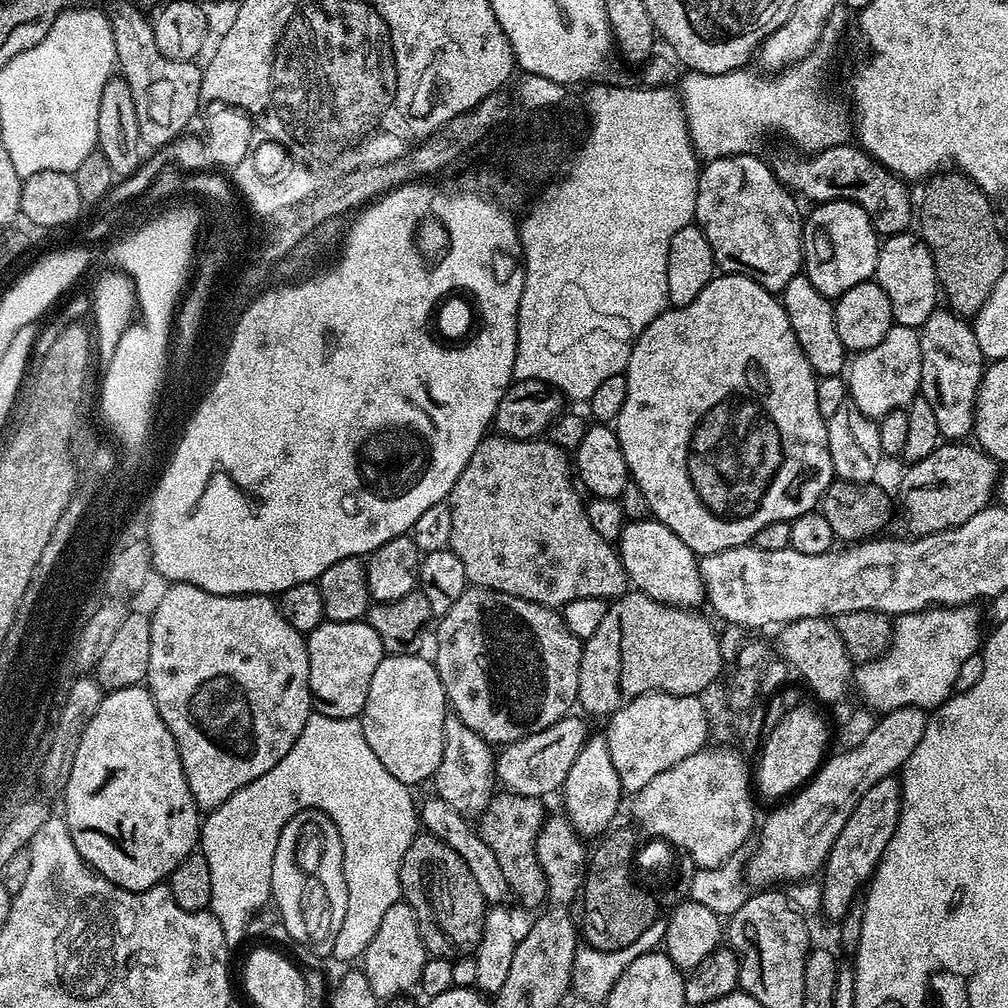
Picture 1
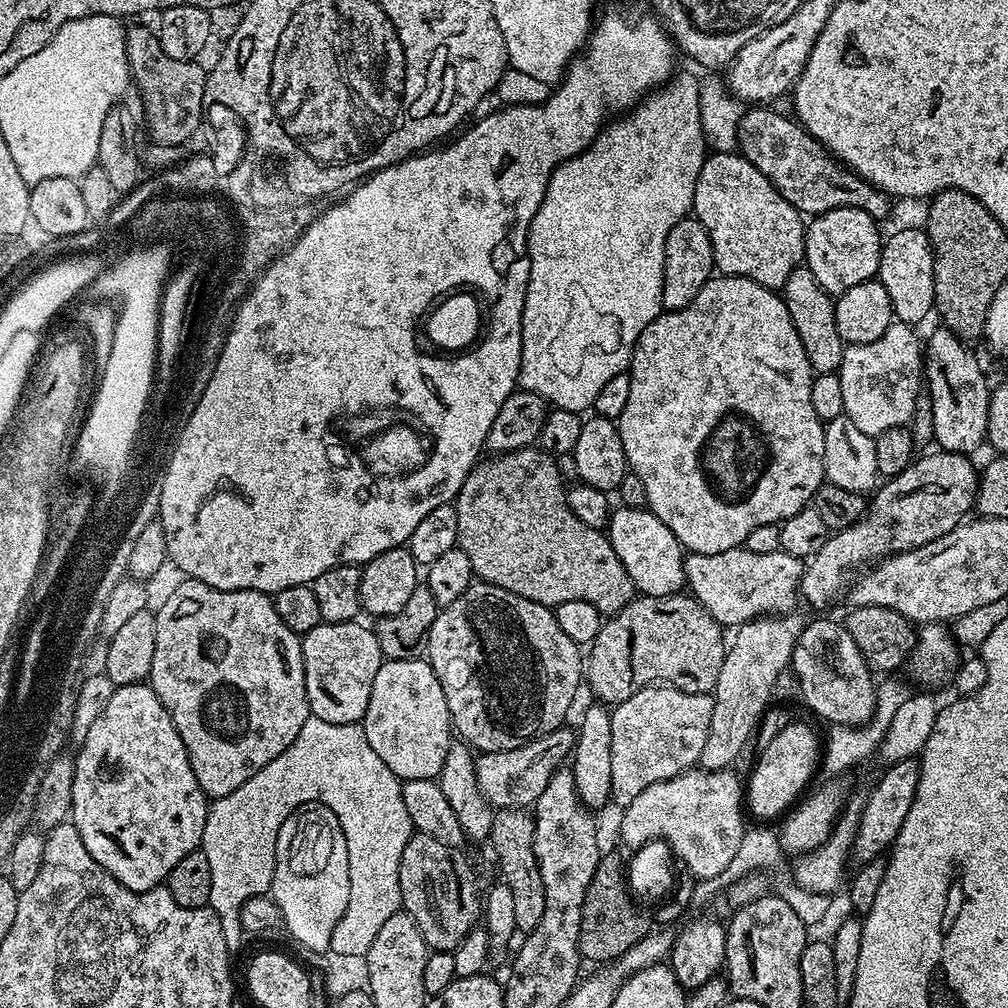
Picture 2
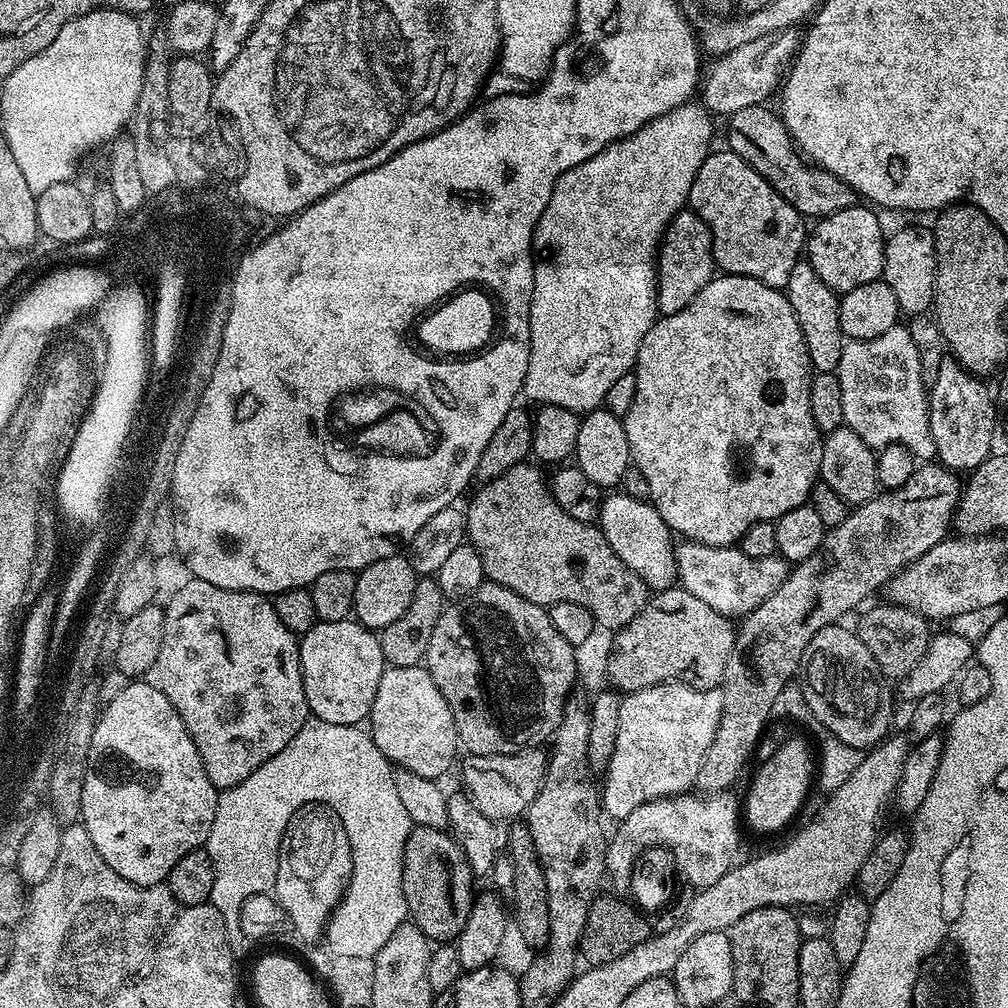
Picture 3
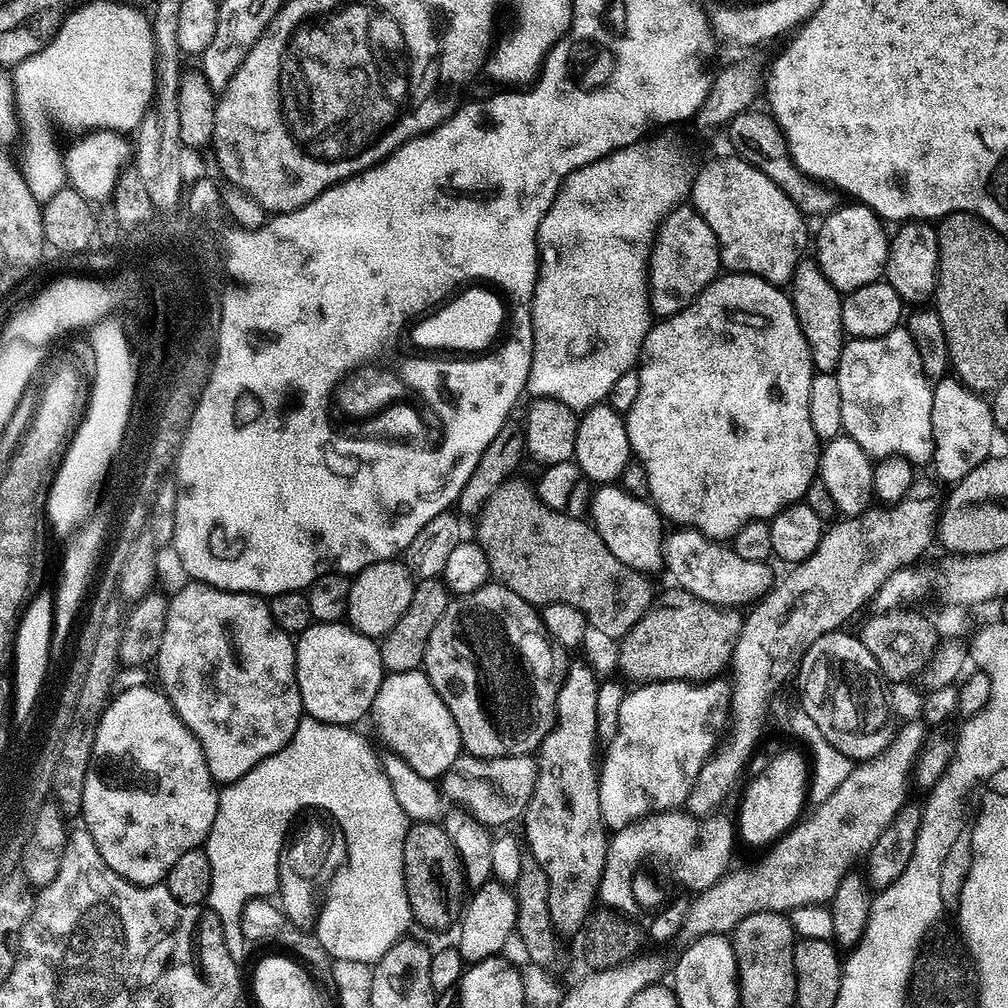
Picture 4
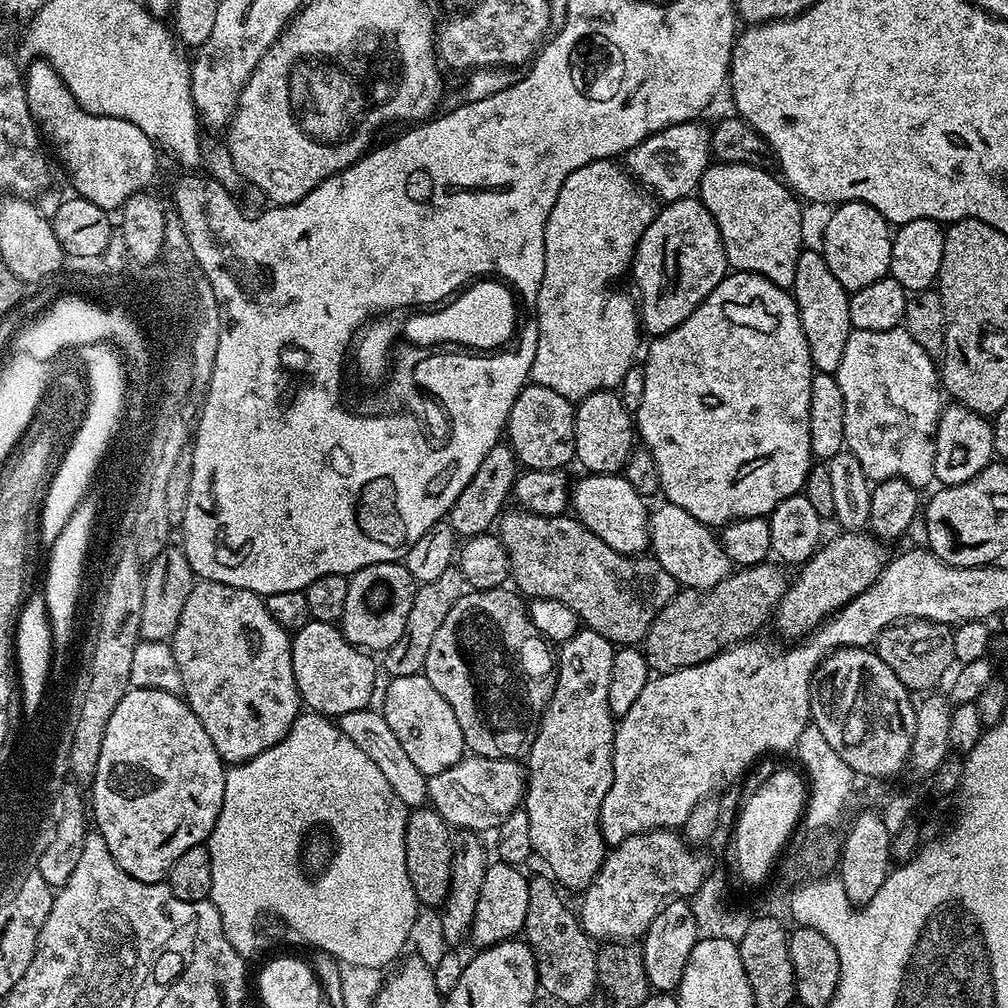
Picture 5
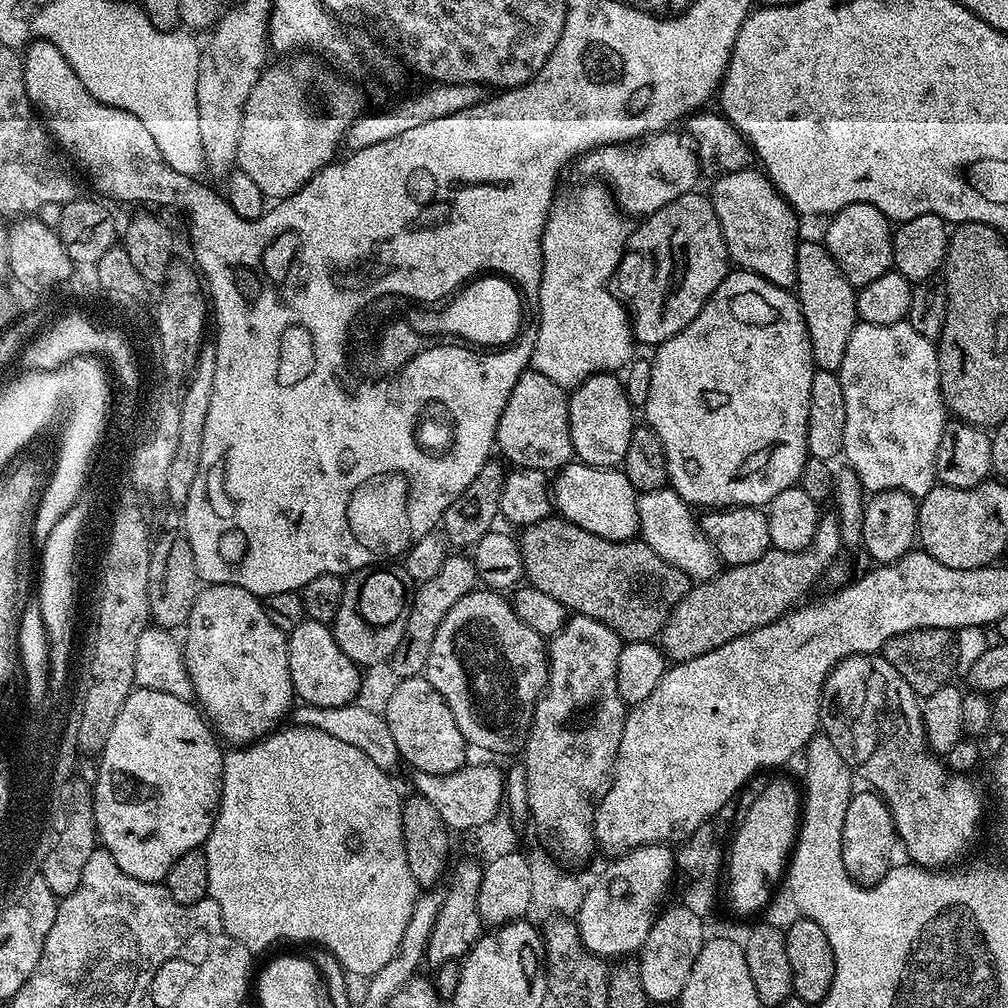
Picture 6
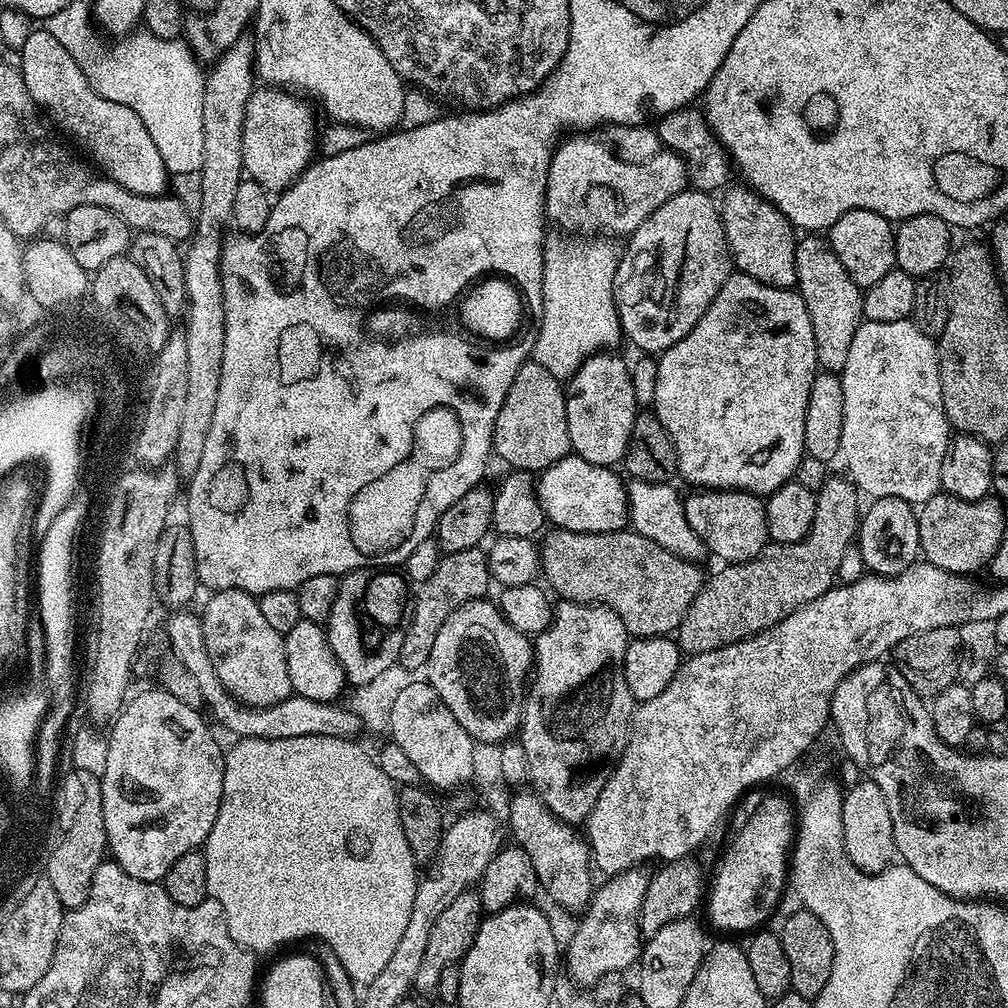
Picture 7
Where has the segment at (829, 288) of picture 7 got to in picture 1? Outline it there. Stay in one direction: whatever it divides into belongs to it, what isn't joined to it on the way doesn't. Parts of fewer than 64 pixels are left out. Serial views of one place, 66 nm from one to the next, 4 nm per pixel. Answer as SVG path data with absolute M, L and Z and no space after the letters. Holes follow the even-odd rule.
M801 274L786 282L782 303L790 318L794 338L798 338L798 346L802 346L802 354L806 354L806 362L810 362L812 371L817 377L841 375L846 368L846 350L842 346L842 338L838 338L833 301L818 290L814 290L814 282L810 282L808 276Z

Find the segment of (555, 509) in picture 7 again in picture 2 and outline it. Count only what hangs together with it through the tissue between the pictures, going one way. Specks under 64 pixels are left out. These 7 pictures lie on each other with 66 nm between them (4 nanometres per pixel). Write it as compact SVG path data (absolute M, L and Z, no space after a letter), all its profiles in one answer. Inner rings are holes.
M617 507L612 517L608 520L606 529L608 541L614 546L614 554L626 566L626 574L634 582L637 593L646 596L675 596L685 587L684 558L685 549L681 548L678 538L662 523L653 512L647 508L626 508Z

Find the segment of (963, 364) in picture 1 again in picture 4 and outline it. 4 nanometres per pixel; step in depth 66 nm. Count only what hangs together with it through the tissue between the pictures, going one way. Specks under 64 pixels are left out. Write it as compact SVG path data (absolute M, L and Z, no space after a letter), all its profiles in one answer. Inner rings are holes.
M945 378L943 380L935 381L932 390L932 458L930 464L931 467L936 467L936 472L942 479L948 480L947 482L955 482L962 478L966 478L966 474L970 474L970 470L974 470L974 466L978 466L981 462L988 459L989 456L993 455L994 448L992 448L992 443L995 442L996 435L998 435L998 429L994 422L994 418L992 417L992 405L983 395L972 392L955 378Z

